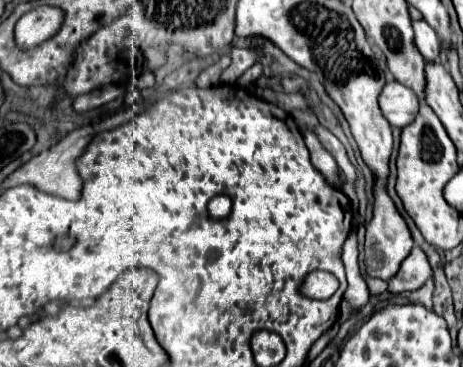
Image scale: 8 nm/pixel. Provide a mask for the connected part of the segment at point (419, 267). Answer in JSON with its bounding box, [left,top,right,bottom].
[389,247,433,295]

